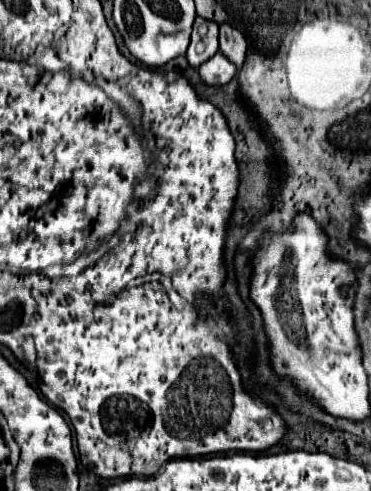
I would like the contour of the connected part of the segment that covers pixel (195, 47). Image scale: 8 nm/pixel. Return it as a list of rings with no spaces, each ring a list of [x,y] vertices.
[[[196,17],[192,29],[192,41],[186,51],[186,59],[192,67],[200,67],[218,51],[218,23]]]

